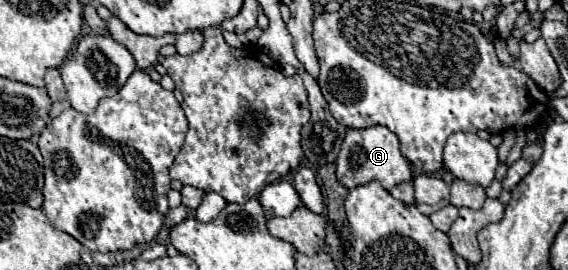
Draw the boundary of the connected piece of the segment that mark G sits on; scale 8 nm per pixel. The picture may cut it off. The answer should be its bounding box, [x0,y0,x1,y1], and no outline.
[336,126,412,190]

